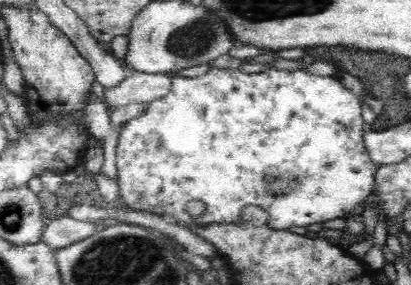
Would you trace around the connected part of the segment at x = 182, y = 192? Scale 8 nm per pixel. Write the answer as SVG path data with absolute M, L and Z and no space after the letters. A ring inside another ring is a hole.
M271 68L265 70L264 72L260 72L260 74L244 74L244 72L240 72L240 70L211 69L210 71L206 72L206 74L195 77L172 76L171 89L168 94L165 94L160 98L149 102L148 108L145 110L144 114L128 120L121 126L120 134L118 135L118 144L116 145L115 150L115 163L117 169L116 181L119 184L118 196L120 196L120 203L122 200L124 200L124 204L126 204L128 208L134 208L134 210L142 210L142 212L152 212L152 214L172 214L172 216L176 216L178 220L186 222L186 226L194 226L194 222L196 222L196 226L198 224L210 225L212 222L236 222L239 221L239 214L242 212L242 209L252 205L263 208L269 215L269 226L272 229L277 230L290 230L290 226L308 226L308 224L314 224L314 222L324 222L324 220L334 220L334 218L345 220L346 214L348 214L348 212L357 210L356 206L361 208L366 198L372 194L374 188L374 180L377 179L377 172L379 168L379 165L376 165L374 161L372 161L372 158L365 147L365 128L362 127L364 126L364 119L362 119L361 115L361 103L362 102L358 100L352 91L346 88L344 84L340 83L336 76L318 76L316 74L308 73L308 71L305 69L288 71ZM192 200L201 201L202 203L206 204L205 212L198 217L192 217L189 213L186 213L186 204L192 202Z

